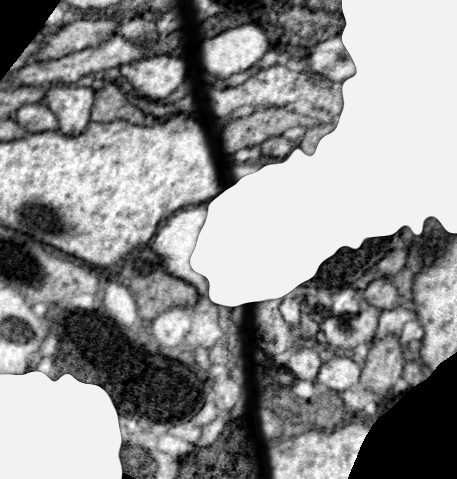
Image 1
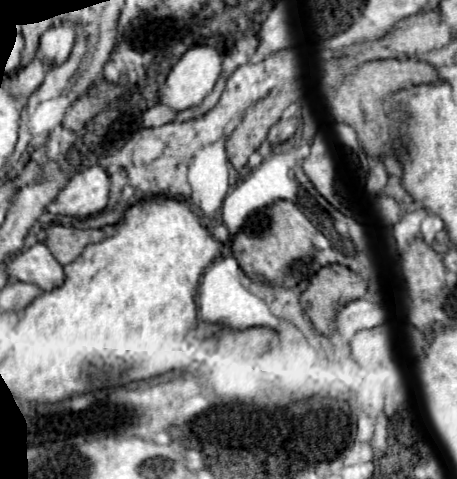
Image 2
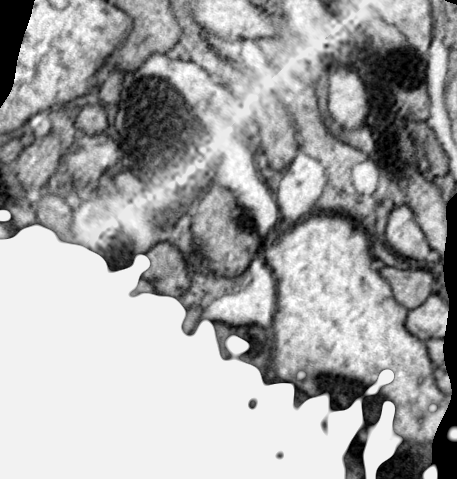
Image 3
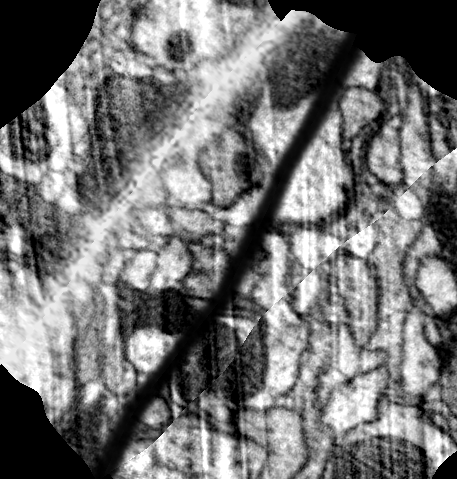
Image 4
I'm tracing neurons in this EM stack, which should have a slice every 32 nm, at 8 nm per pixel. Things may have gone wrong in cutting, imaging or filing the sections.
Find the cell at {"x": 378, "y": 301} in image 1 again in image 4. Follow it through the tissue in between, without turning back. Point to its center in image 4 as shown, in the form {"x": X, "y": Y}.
{"x": 153, "y": 414}

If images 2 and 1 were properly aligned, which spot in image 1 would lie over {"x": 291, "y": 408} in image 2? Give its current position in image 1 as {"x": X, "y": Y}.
{"x": 152, "y": 356}

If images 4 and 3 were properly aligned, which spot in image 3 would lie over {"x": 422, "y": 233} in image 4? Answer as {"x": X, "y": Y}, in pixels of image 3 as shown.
{"x": 362, "y": 147}

